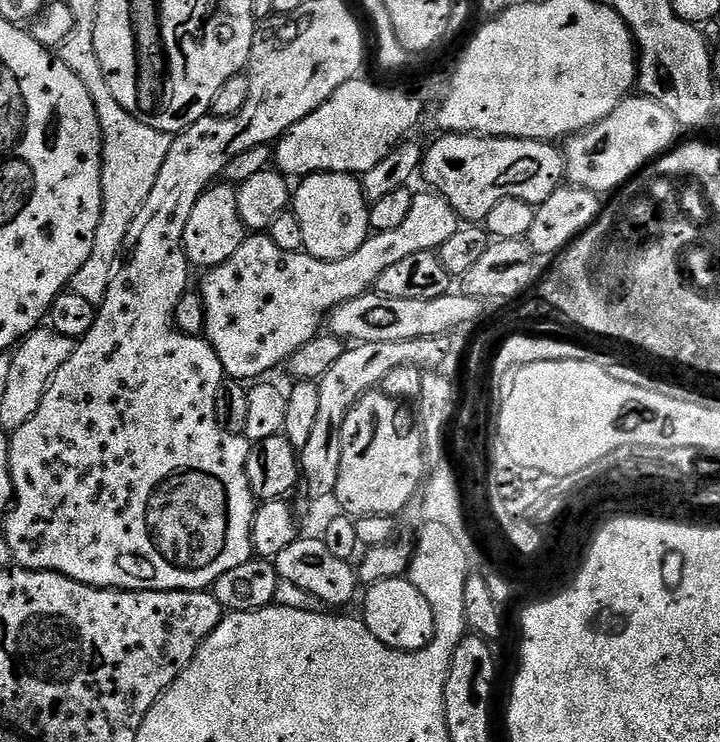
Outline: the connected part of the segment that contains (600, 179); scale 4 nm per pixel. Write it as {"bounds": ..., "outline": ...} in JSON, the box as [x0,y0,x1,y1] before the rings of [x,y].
{"bounds":[562,94,678,194],"outline":[[[643,94],[629,95],[612,113],[602,118],[602,122],[590,126],[585,132],[567,137],[565,144],[568,145],[563,145],[562,148],[567,183],[578,188],[589,188],[597,194],[615,193],[641,169],[665,155],[677,143],[676,132],[678,133],[676,119],[670,114],[670,110],[666,110],[666,106],[662,106],[656,100],[648,99]]]}

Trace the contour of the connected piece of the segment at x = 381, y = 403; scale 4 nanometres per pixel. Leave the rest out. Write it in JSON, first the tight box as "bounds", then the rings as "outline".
{"bounds":[334,390,426,517],"outline":[[[373,390],[361,396],[344,417],[340,429],[342,458],[334,493],[343,515],[395,517],[421,491],[426,476],[424,437],[413,413],[411,416],[404,408],[401,401]]]}

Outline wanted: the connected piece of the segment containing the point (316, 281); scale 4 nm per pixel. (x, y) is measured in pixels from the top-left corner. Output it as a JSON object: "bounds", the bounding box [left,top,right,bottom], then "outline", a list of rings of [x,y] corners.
{"bounds":[198,190,461,382],"outline":[[[431,190],[417,191],[412,197],[410,214],[394,230],[385,232],[372,232],[350,258],[341,260],[319,260],[309,252],[291,252],[274,246],[274,242],[266,234],[249,235],[242,242],[242,246],[222,262],[222,266],[214,266],[203,273],[204,276],[198,285],[198,291],[204,309],[206,322],[204,323],[204,336],[208,345],[218,354],[224,367],[225,377],[241,382],[252,382],[257,378],[264,378],[271,368],[283,365],[298,349],[306,346],[325,327],[326,317],[344,302],[373,291],[374,285],[379,282],[382,274],[390,266],[419,251],[436,252],[452,237],[454,230],[461,226],[461,219],[456,215],[446,198],[439,196]]]}

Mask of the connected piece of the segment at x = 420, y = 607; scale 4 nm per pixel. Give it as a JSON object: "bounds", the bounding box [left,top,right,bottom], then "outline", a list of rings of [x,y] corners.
{"bounds":[362,578,434,652],"outline":[[[397,578],[369,584],[364,596],[364,616],[362,622],[386,646],[403,652],[422,650],[434,638],[434,610],[432,600],[424,597],[419,583]]]}

